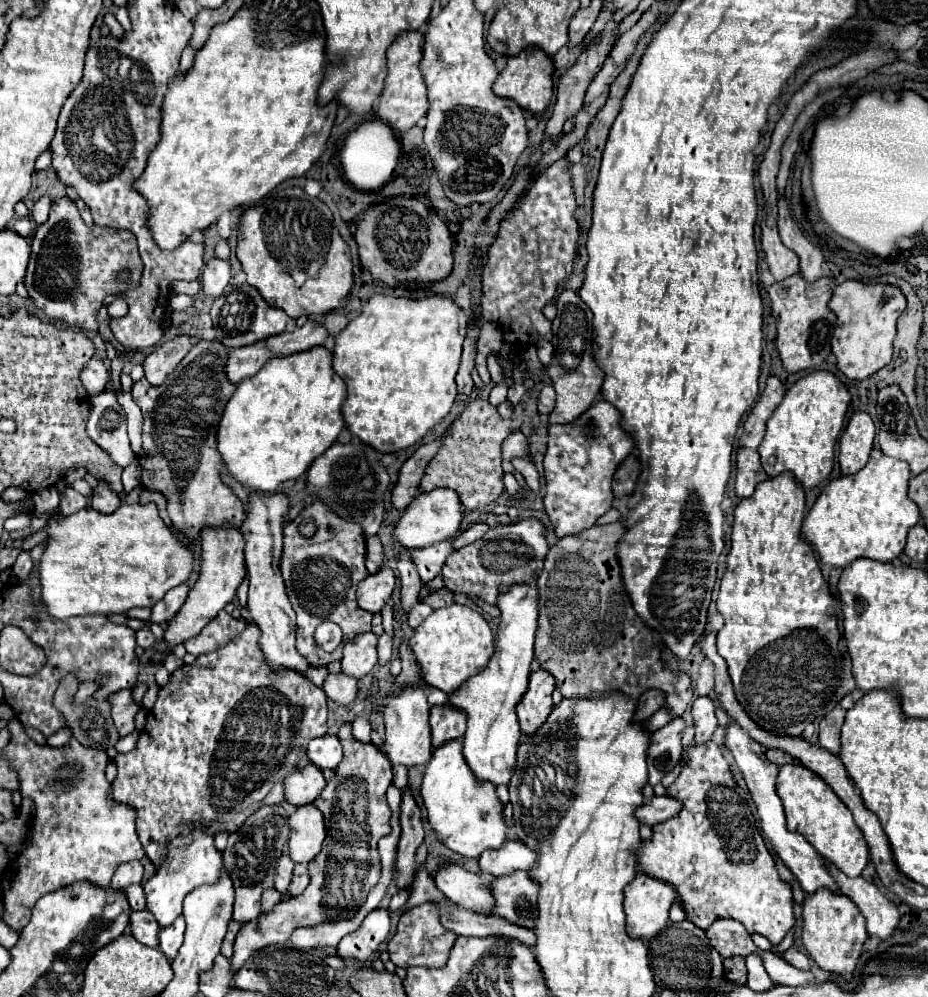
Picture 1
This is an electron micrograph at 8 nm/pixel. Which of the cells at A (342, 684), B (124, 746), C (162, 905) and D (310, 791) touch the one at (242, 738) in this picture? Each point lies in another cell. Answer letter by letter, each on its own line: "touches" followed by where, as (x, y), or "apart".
A: touches (324, 693)
B: touches (134, 747)
C: touches (166, 849)
D: touches (288, 777)

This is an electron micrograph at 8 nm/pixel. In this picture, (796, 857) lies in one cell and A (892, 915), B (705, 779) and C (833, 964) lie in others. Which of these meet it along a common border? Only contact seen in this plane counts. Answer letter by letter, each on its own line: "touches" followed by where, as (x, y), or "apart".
A: touches (832, 877)
B: touches (756, 815)
C: touches (822, 887)

